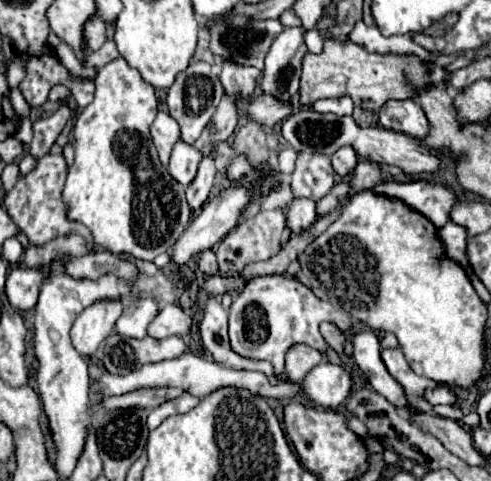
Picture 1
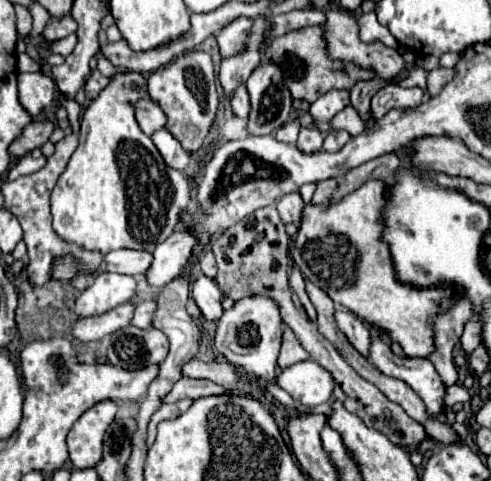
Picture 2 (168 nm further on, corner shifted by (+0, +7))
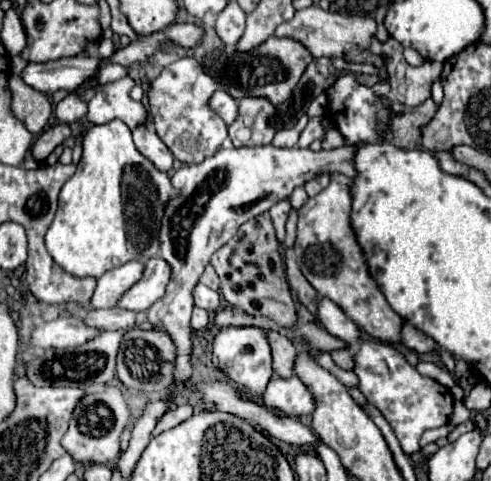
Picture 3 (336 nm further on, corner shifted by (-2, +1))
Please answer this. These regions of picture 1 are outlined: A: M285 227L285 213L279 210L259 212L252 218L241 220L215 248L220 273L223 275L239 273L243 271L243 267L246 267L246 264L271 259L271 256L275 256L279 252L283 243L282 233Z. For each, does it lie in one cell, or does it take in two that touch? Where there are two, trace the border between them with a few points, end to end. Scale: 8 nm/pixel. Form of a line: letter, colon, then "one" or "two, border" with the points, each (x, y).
A: one

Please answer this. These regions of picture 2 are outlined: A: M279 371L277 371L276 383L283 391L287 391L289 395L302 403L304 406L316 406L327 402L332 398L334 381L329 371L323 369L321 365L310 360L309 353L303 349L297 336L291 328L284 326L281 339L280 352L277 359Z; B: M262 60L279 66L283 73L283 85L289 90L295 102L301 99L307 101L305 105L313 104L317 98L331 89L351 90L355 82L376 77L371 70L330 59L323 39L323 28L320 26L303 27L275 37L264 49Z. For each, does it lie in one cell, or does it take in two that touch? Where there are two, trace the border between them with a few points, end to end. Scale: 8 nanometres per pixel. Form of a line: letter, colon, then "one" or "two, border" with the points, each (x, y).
A: two, border (309, 360), (301, 360), (279, 370)
B: one

